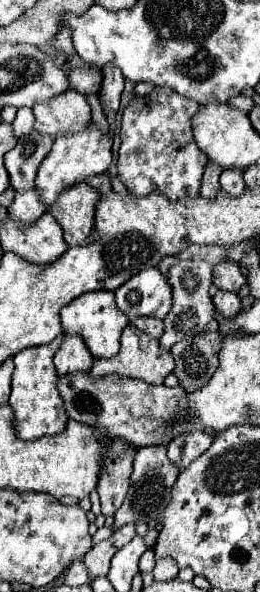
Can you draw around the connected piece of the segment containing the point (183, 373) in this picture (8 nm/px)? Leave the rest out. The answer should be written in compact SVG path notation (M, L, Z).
M201 333L195 339L179 341L171 347L171 355L175 359L175 375L179 385L193 393L201 389L215 373L219 365L219 349L221 349L221 335L219 333Z

